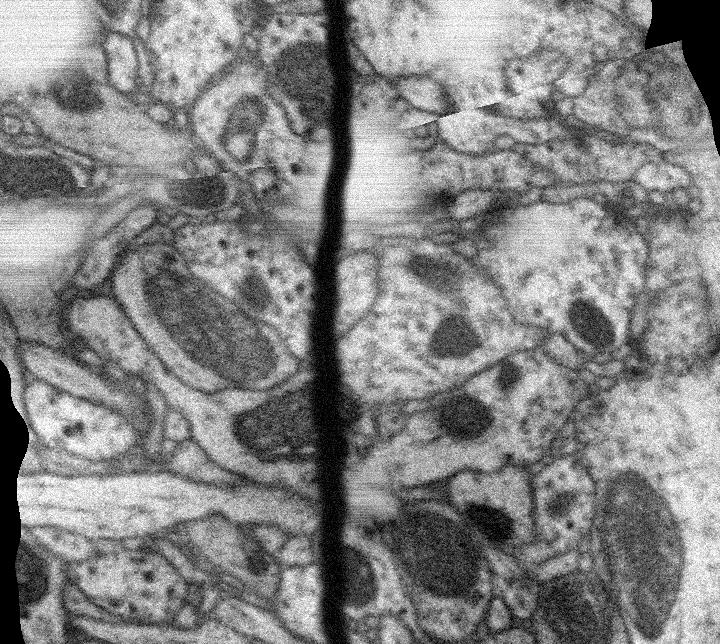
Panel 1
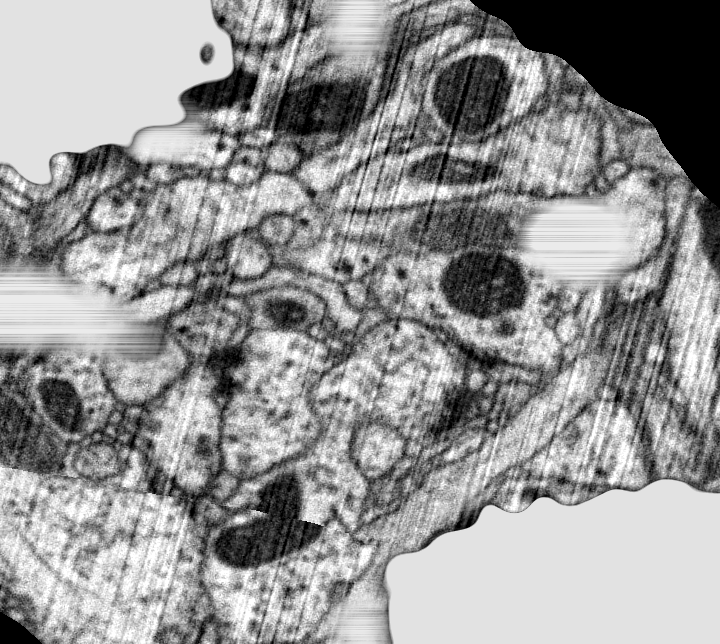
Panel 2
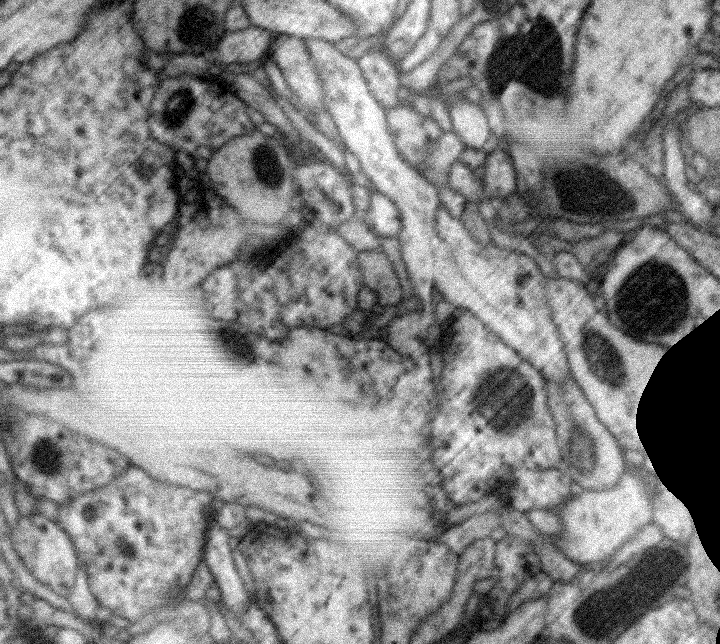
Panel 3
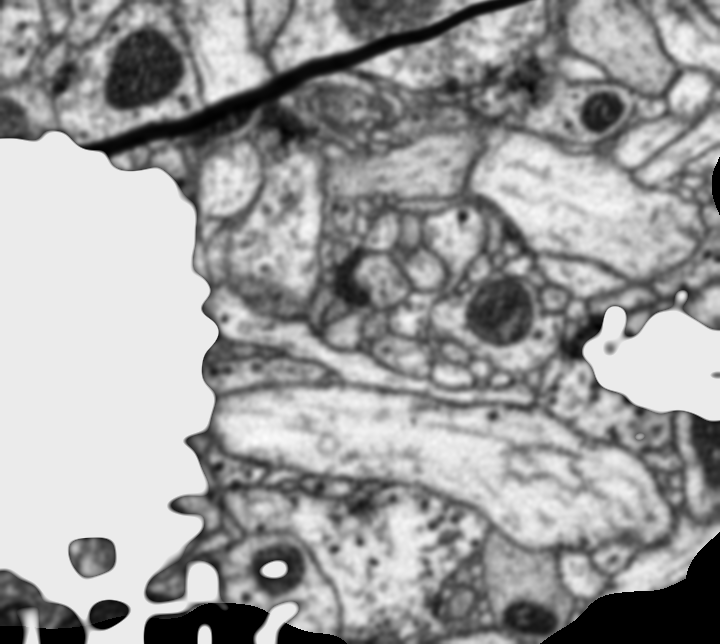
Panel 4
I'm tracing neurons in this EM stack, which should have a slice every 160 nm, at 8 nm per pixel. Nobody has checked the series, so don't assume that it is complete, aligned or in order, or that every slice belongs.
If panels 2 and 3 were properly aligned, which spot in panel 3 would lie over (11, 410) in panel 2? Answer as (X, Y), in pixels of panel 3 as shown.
(147, 73)

